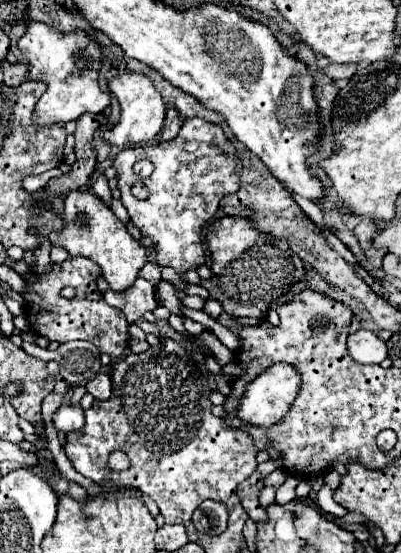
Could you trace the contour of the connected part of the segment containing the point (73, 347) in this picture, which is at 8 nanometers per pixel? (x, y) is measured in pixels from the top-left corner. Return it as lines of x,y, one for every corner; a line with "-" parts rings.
26,341
21,347
29,355
45,362
57,361
61,369
61,377
69,385
85,383
91,377
95,377
101,369
99,349
89,341
67,341
67,343
61,343
54,351

